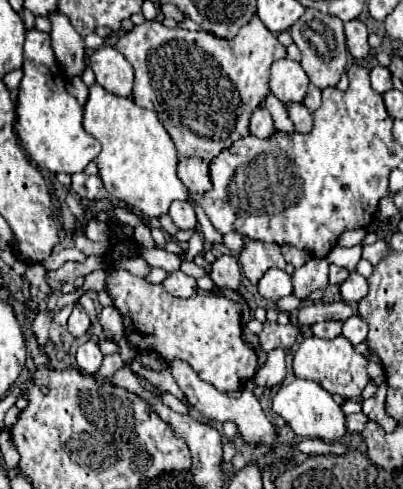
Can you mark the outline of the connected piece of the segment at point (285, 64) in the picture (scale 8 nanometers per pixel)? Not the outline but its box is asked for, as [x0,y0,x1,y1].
[270,59,308,103]

